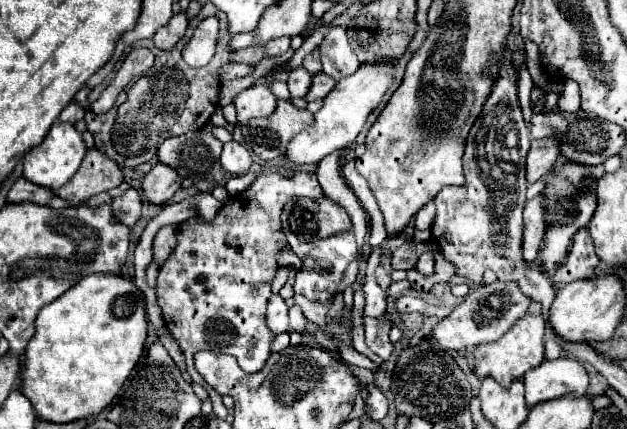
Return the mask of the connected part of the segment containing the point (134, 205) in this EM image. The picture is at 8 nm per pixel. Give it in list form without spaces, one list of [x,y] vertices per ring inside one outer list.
[[[128,189],[122,197],[116,197],[112,203],[112,213],[118,221],[126,223],[128,227],[134,227],[134,223],[140,219],[142,213],[142,199],[136,189]]]

